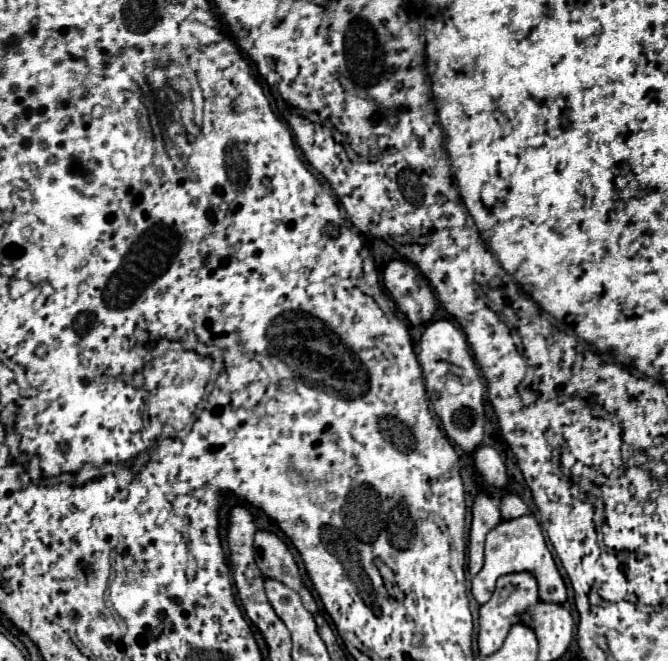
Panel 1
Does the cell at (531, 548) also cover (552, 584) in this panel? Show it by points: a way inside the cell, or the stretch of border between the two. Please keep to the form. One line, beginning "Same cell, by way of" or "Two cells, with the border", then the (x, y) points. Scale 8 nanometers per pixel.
Same cell, by way of (545, 570)

